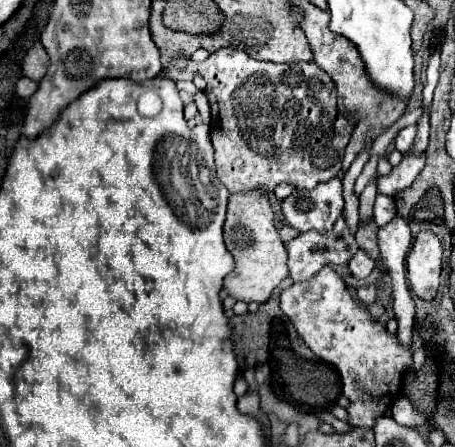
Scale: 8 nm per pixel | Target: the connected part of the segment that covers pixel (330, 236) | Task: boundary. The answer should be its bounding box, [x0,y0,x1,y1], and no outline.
[287,217,357,283]

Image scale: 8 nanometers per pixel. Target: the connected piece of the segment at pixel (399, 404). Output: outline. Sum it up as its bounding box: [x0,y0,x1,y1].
[393,399,427,427]

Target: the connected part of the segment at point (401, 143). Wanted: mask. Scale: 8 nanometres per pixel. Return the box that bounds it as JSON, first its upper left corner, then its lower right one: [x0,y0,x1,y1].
[395,125,419,153]

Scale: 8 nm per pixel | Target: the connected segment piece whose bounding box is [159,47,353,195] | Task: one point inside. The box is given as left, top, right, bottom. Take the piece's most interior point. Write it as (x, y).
(272, 124)

